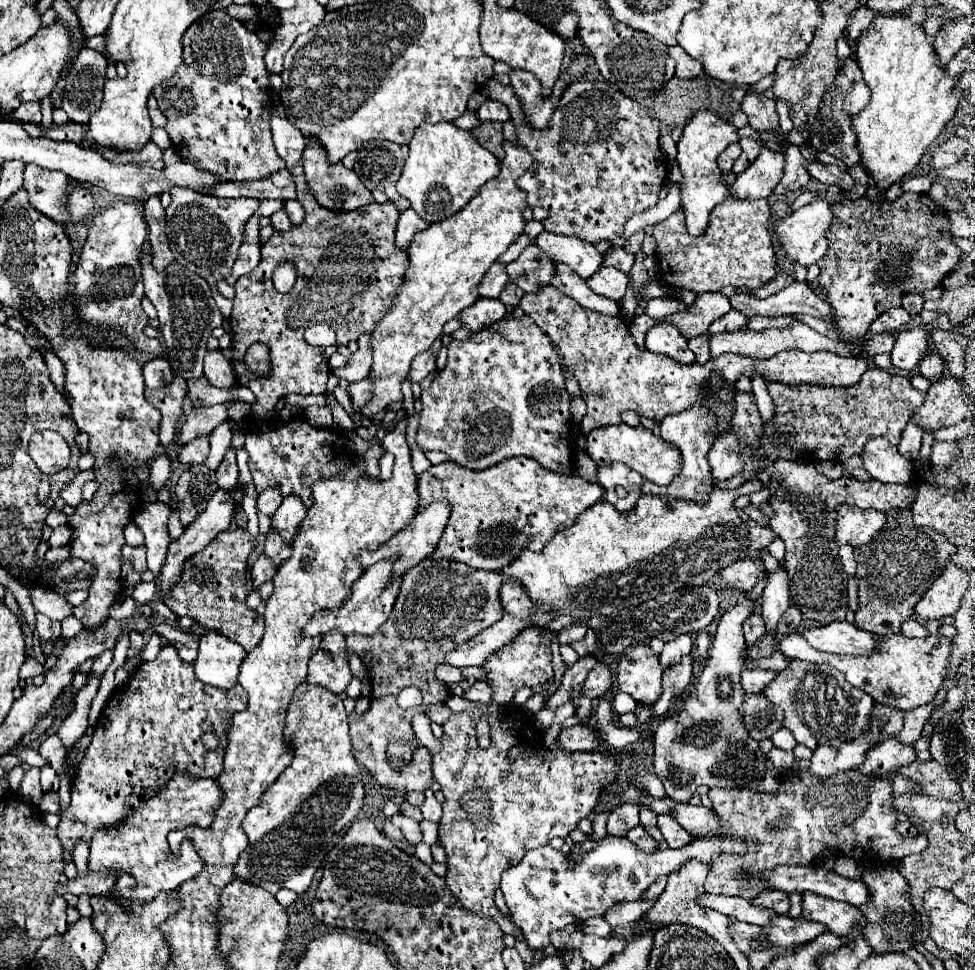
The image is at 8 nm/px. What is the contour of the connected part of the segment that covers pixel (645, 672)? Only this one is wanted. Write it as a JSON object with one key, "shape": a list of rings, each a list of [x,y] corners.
{"shape":[[[650,646],[630,648],[618,662],[618,686],[642,704],[654,704],[662,694],[662,666]]]}

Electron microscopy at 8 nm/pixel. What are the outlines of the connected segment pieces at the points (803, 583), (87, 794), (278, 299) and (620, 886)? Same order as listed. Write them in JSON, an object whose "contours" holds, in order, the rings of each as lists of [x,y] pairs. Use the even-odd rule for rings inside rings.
{"contours":[[[[748,460],[742,474],[750,478],[752,474],[760,472],[784,476],[782,488],[768,500],[768,504],[776,514],[770,520],[770,526],[786,544],[786,568],[790,574],[790,594],[794,604],[806,618],[812,618],[822,626],[834,620],[844,620],[848,576],[838,560],[838,546],[834,546],[836,506],[850,500],[876,500],[876,510],[880,512],[890,508],[910,508],[916,498],[916,488],[912,484],[882,484],[878,480],[858,482],[854,478],[840,478],[832,482],[818,474],[814,464],[796,460],[778,460],[768,468],[764,468],[758,460]]],[[[164,646],[154,662],[142,662],[136,678],[120,688],[120,698],[112,696],[96,722],[92,742],[78,766],[72,804],[66,814],[60,814],[62,820],[56,828],[64,850],[72,852],[78,838],[88,842],[98,826],[110,826],[110,822],[132,814],[142,798],[158,790],[176,772],[214,778],[222,768],[222,752],[220,748],[206,750],[202,734],[214,732],[226,746],[226,726],[238,710],[246,710],[242,686],[218,690],[198,682],[194,666],[184,662],[174,646]]],[[[280,102],[273,104],[270,125],[275,148],[294,176],[298,200],[306,210],[306,218],[302,226],[292,226],[288,234],[274,232],[262,246],[260,264],[250,274],[240,276],[234,284],[236,298],[230,318],[234,352],[232,368],[236,372],[236,382],[250,388],[258,398],[258,404],[252,406],[256,418],[272,418],[274,406],[282,396],[324,394],[330,376],[330,356],[338,352],[340,346],[348,346],[348,342],[358,340],[360,334],[374,328],[374,322],[378,322],[386,312],[390,298],[394,298],[394,290],[402,286],[402,274],[406,270],[406,252],[394,246],[398,210],[390,202],[370,204],[352,212],[330,212],[322,208],[316,204],[302,170],[306,138],[290,126]],[[282,262],[294,262],[298,274],[298,280],[288,294],[280,294],[272,284],[272,272]],[[338,316],[344,316],[346,324],[338,324]],[[324,320],[336,330],[336,344],[326,348],[310,346],[304,340],[304,330]],[[254,342],[270,346],[270,376],[260,378],[244,366],[242,358]]],[[[606,834],[604,840],[596,844],[594,850],[582,852],[576,864],[570,864],[570,856],[562,850],[550,846],[534,848],[526,858],[502,874],[502,892],[506,904],[512,910],[512,920],[522,928],[524,938],[532,948],[546,948],[550,944],[550,932],[560,930],[574,922],[584,922],[592,916],[604,916],[608,908],[626,900],[640,900],[642,894],[660,878],[674,874],[686,858],[702,858],[702,862],[712,864],[712,860],[722,852],[744,854],[746,844],[734,838],[704,838],[694,840],[680,850],[662,848],[654,854],[638,850],[628,838],[614,838]]]]}

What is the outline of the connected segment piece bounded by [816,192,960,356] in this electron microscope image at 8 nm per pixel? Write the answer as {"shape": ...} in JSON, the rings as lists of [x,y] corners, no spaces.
{"shape":[[[906,192],[902,198],[898,200],[884,200],[884,202],[872,202],[868,198],[858,198],[858,200],[842,200],[842,202],[836,202],[830,206],[832,214],[834,214],[834,220],[826,232],[826,238],[828,238],[828,250],[826,250],[826,256],[818,260],[818,266],[820,266],[820,274],[816,278],[816,286],[820,286],[824,292],[826,292],[826,302],[832,306],[832,318],[834,318],[834,326],[840,330],[838,338],[840,342],[844,344],[850,344],[852,346],[852,354],[854,356],[862,356],[862,344],[866,342],[866,332],[870,330],[870,324],[880,316],[884,314],[886,310],[890,308],[896,308],[900,306],[900,300],[904,294],[908,292],[924,292],[928,288],[936,288],[938,286],[938,274],[948,274],[956,264],[958,264],[958,246],[952,242],[952,234],[950,232],[950,223],[948,216],[946,216],[946,210],[944,208],[938,208],[938,204],[928,196],[928,194],[914,194],[914,192]]]}

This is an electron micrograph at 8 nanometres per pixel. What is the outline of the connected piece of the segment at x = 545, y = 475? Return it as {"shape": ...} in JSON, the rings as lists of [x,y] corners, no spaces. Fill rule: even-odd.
{"shape":[[[524,456],[508,458],[482,472],[462,470],[454,462],[442,462],[430,466],[420,478],[432,478],[432,492],[426,492],[432,498],[420,498],[420,508],[438,498],[452,502],[452,516],[432,558],[460,560],[494,572],[508,566],[518,550],[544,550],[546,542],[558,530],[570,528],[578,514],[604,496],[604,488],[598,482],[590,484],[576,474],[552,472]]]}

